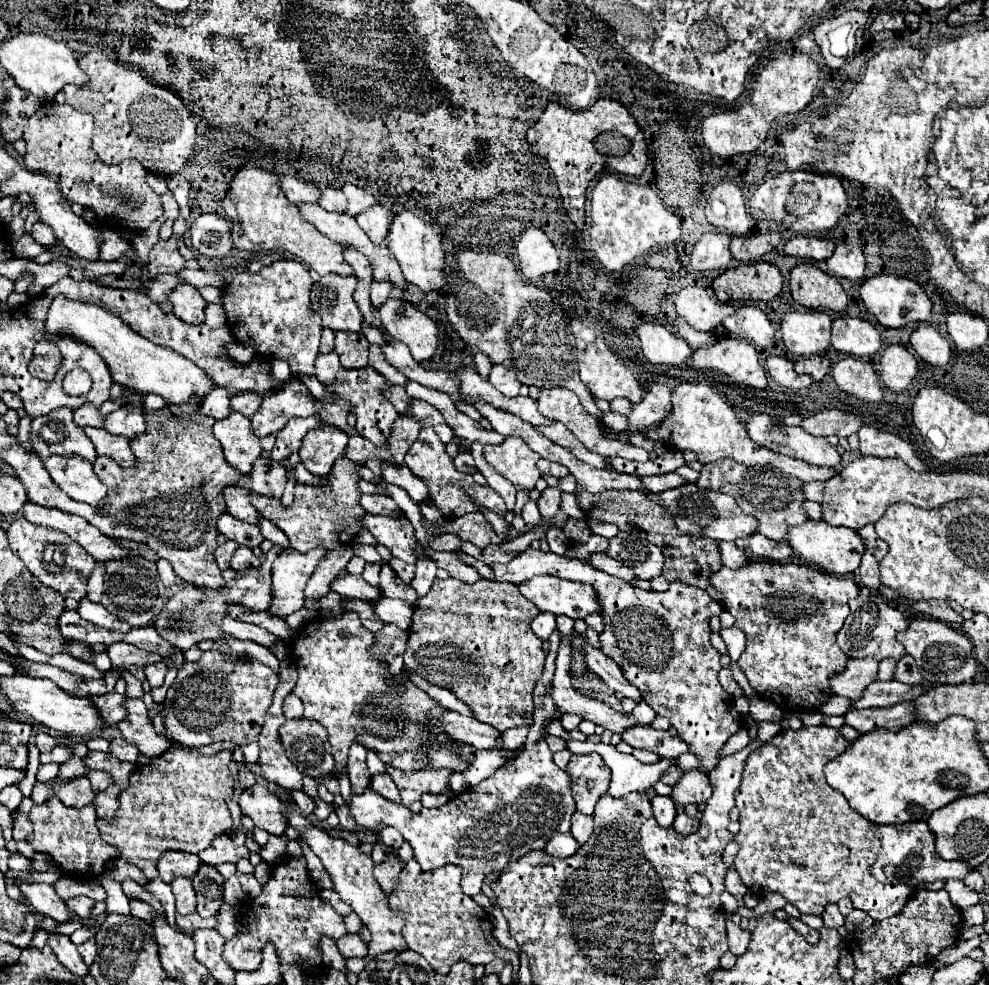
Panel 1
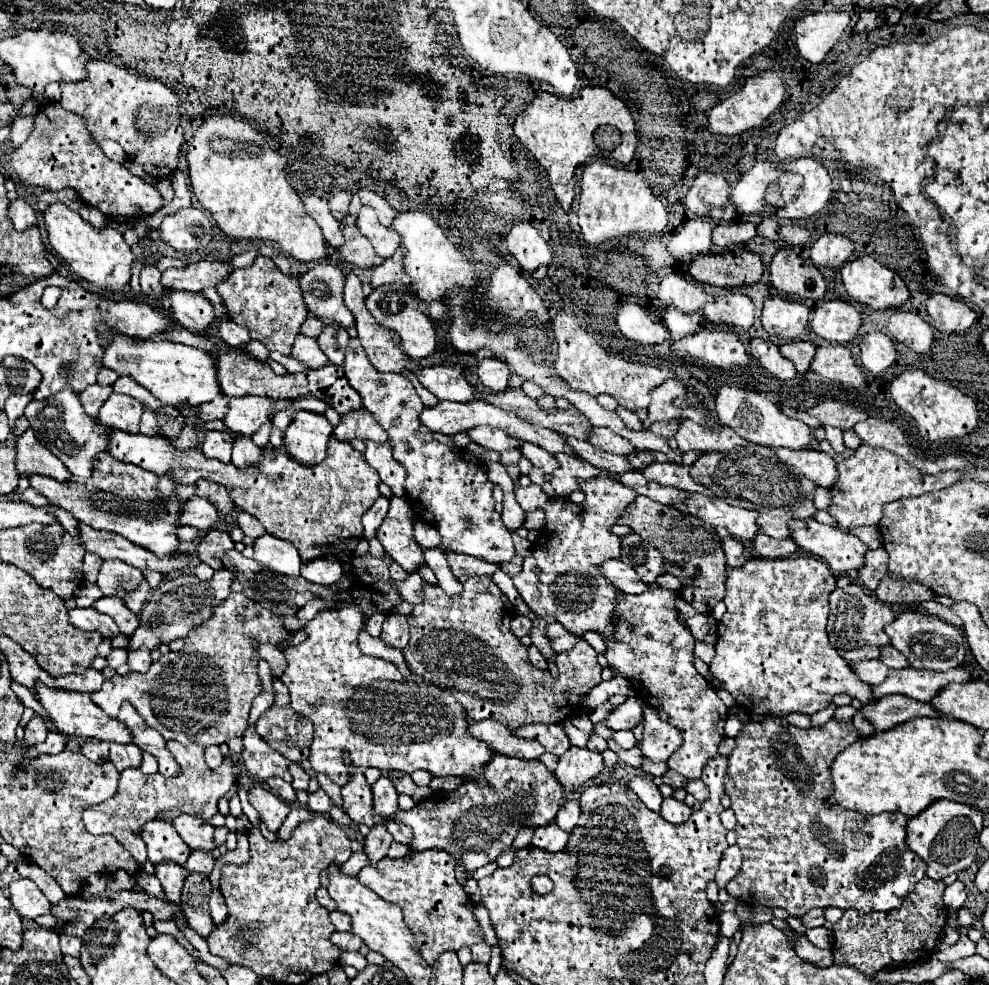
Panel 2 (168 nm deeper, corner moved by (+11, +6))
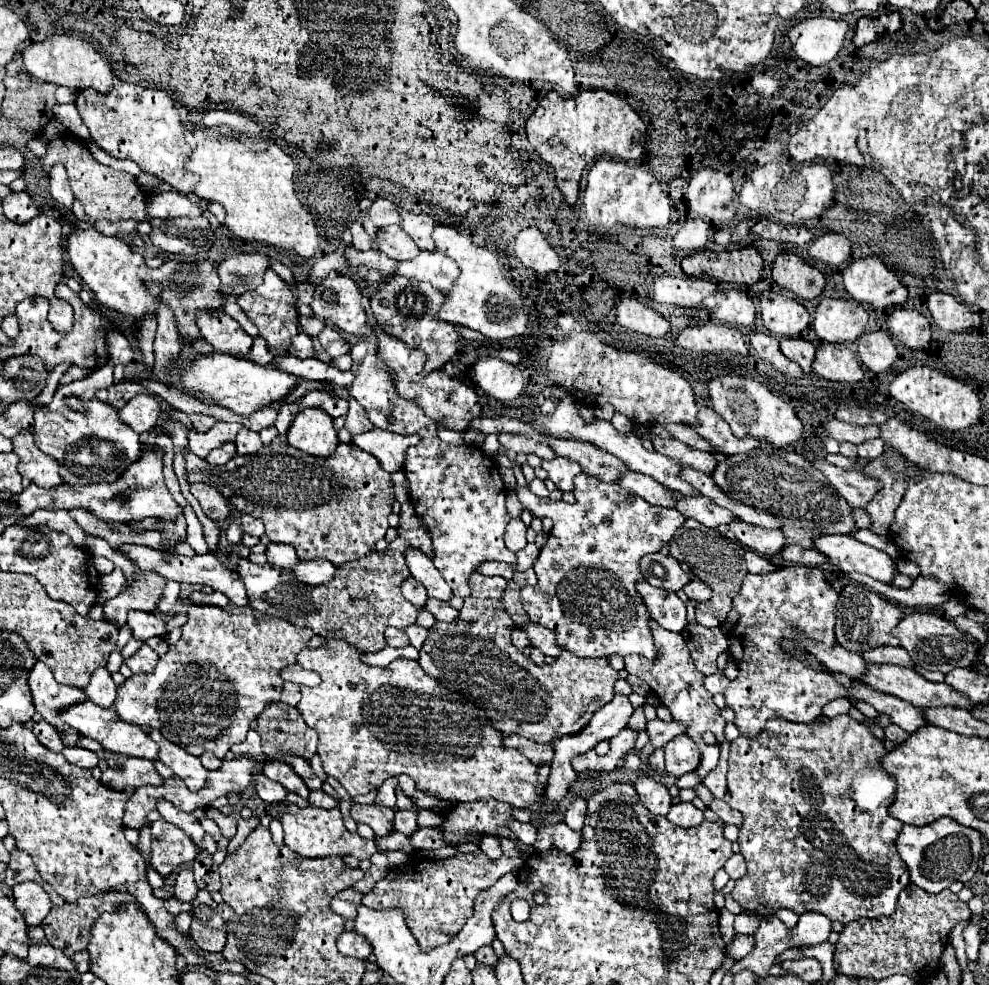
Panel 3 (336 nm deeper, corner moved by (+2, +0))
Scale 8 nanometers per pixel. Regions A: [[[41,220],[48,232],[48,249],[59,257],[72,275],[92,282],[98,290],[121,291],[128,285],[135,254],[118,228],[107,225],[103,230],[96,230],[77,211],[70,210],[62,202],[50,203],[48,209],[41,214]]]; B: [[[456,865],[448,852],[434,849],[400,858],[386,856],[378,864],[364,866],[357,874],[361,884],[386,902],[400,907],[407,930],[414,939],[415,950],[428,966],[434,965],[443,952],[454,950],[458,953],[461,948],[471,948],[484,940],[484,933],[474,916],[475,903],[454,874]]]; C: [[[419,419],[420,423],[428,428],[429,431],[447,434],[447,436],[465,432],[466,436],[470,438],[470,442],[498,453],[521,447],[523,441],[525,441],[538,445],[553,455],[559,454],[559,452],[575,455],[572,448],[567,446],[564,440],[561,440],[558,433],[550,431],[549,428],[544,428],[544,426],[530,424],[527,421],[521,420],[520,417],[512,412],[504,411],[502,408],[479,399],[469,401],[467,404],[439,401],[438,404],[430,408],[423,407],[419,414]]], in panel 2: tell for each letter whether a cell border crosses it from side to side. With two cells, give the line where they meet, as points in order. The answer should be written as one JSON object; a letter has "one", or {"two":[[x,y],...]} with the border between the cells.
{"A":"one","B":"one","C":{"two":[[465,432],[474,426],[487,424],[504,430],[522,441]]}}

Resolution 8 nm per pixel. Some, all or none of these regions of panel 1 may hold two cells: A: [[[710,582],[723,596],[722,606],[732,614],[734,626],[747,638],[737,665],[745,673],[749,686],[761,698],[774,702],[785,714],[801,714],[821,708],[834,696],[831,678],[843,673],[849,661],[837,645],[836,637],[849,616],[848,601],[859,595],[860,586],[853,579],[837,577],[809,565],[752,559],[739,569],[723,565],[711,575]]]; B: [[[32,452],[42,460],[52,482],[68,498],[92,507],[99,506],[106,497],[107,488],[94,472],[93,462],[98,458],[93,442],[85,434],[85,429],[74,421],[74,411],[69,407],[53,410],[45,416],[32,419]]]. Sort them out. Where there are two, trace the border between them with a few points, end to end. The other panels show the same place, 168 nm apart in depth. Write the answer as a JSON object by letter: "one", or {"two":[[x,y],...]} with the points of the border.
{"A":"one","B":{"two":[[42,461],[52,453],[57,453],[64,456],[77,456],[91,465]]}}

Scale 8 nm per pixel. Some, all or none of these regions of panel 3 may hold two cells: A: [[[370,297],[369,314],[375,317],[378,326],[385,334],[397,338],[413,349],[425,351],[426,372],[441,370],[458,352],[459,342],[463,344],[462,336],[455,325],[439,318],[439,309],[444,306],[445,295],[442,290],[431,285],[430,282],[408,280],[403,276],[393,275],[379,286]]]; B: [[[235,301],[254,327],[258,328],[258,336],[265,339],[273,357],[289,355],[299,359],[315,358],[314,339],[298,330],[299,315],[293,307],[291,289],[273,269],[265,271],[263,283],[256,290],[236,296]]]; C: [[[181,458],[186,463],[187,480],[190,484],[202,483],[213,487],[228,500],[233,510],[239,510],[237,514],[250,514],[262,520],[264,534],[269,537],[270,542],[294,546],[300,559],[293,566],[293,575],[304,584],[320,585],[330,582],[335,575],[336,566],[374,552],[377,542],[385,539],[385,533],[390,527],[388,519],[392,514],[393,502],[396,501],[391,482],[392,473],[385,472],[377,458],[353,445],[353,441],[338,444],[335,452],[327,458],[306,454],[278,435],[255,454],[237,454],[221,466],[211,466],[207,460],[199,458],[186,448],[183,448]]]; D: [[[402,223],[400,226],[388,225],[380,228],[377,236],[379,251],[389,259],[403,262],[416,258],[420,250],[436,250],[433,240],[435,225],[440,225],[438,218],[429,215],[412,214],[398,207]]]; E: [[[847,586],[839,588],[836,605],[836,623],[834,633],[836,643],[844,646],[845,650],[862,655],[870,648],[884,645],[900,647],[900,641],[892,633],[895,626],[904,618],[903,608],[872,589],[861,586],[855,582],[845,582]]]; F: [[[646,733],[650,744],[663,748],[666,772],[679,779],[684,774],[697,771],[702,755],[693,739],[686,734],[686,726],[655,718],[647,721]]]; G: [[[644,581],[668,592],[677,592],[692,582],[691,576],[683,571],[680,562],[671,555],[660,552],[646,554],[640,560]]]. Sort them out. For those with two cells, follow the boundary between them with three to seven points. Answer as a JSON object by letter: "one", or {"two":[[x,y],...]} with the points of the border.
{"A":"one","B":{"two":[[300,332],[288,345],[288,354]]},"C":{"two":[[300,559],[308,560],[312,557],[323,557],[335,566]]},"D":{"two":[[400,225],[410,237],[420,249]]},"E":"one","F":{"two":[[685,733],[676,735],[661,747]]},"G":"one"}

